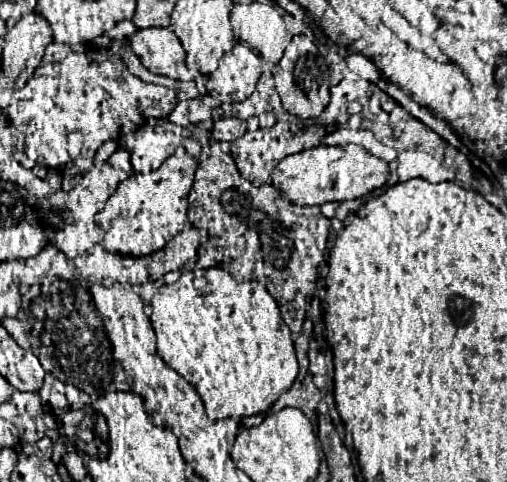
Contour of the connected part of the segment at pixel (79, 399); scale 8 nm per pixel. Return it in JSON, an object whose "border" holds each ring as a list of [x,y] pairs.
{"border":[[[65,385],[65,399],[67,399],[67,405],[71,409],[79,409],[89,401],[89,397],[83,391],[79,391],[77,387],[73,387],[73,385]]]}

